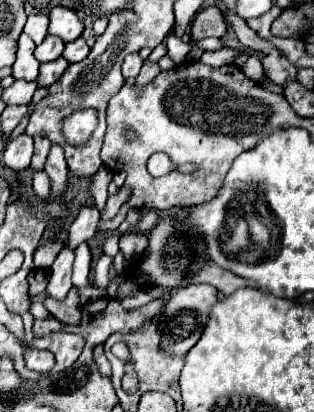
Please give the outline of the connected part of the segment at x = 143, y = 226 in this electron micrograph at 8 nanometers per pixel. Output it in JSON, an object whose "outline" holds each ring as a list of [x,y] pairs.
{"outline":[[[145,211],[145,213],[143,213],[143,217],[139,219],[139,223],[137,223],[137,227],[135,227],[135,229],[137,229],[139,233],[147,233],[149,229],[153,229],[153,227],[155,227],[155,223],[157,223],[157,221],[159,221],[159,217],[157,217],[157,213],[155,213],[155,211]]]}

